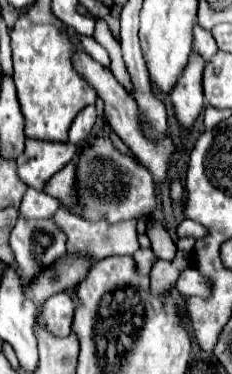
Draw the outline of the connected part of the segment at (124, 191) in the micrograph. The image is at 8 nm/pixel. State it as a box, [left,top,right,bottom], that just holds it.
[76,126,156,222]

